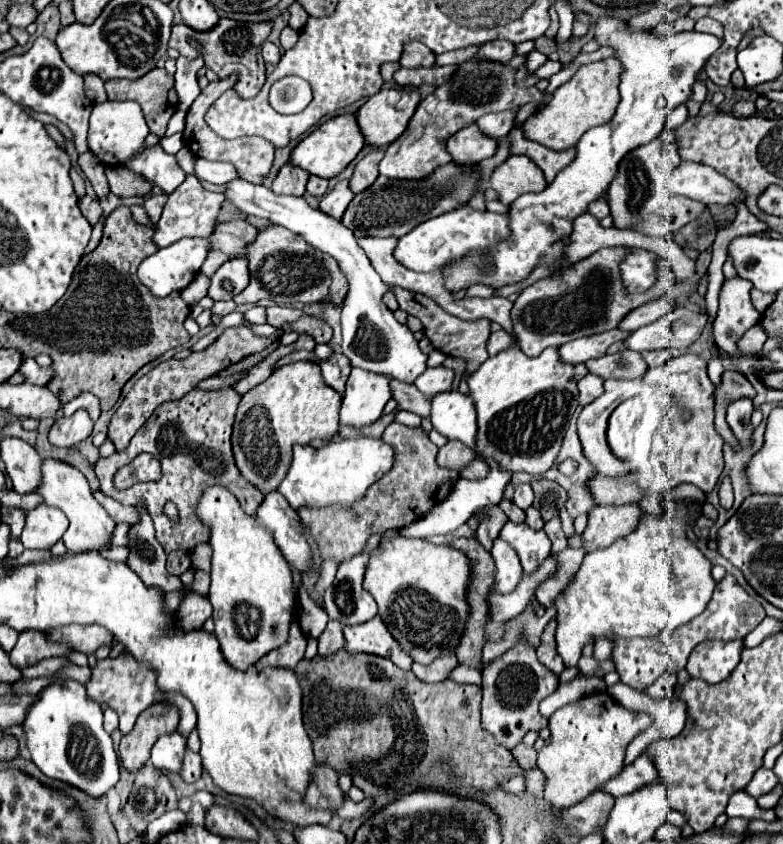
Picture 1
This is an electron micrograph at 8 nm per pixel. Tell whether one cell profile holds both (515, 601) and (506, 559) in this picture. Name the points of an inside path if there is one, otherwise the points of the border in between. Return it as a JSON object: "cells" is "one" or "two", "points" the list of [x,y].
{"cells":"two","points":[[495,593],[509,594],[510,592],[514,592],[514,590],[518,587],[519,581],[522,581],[522,578],[526,574]]}

